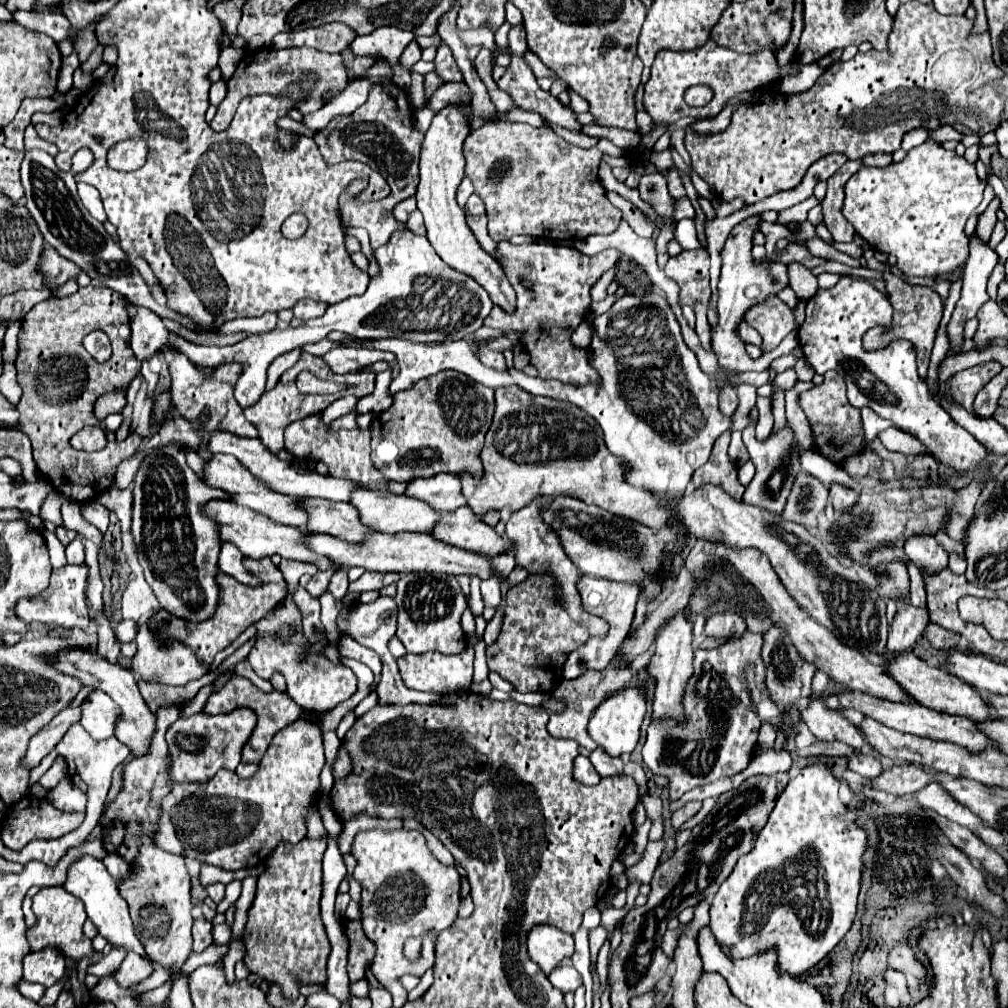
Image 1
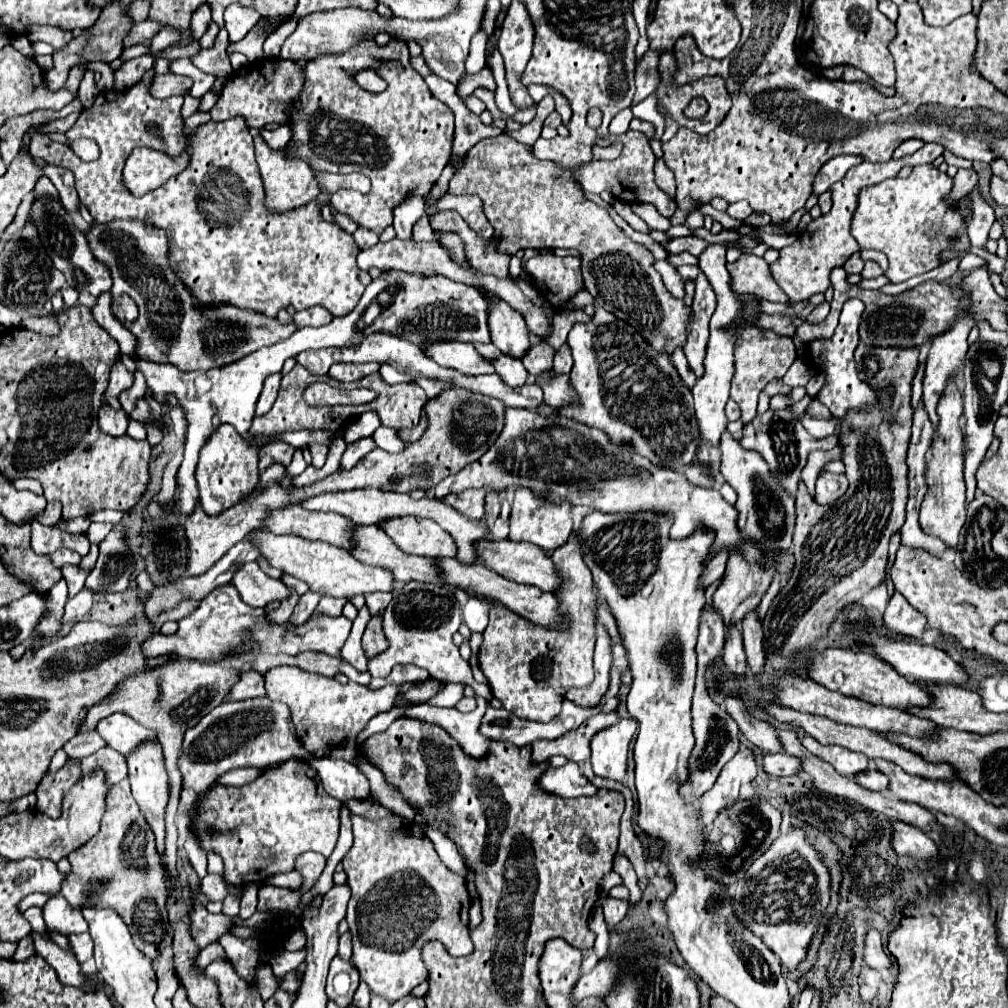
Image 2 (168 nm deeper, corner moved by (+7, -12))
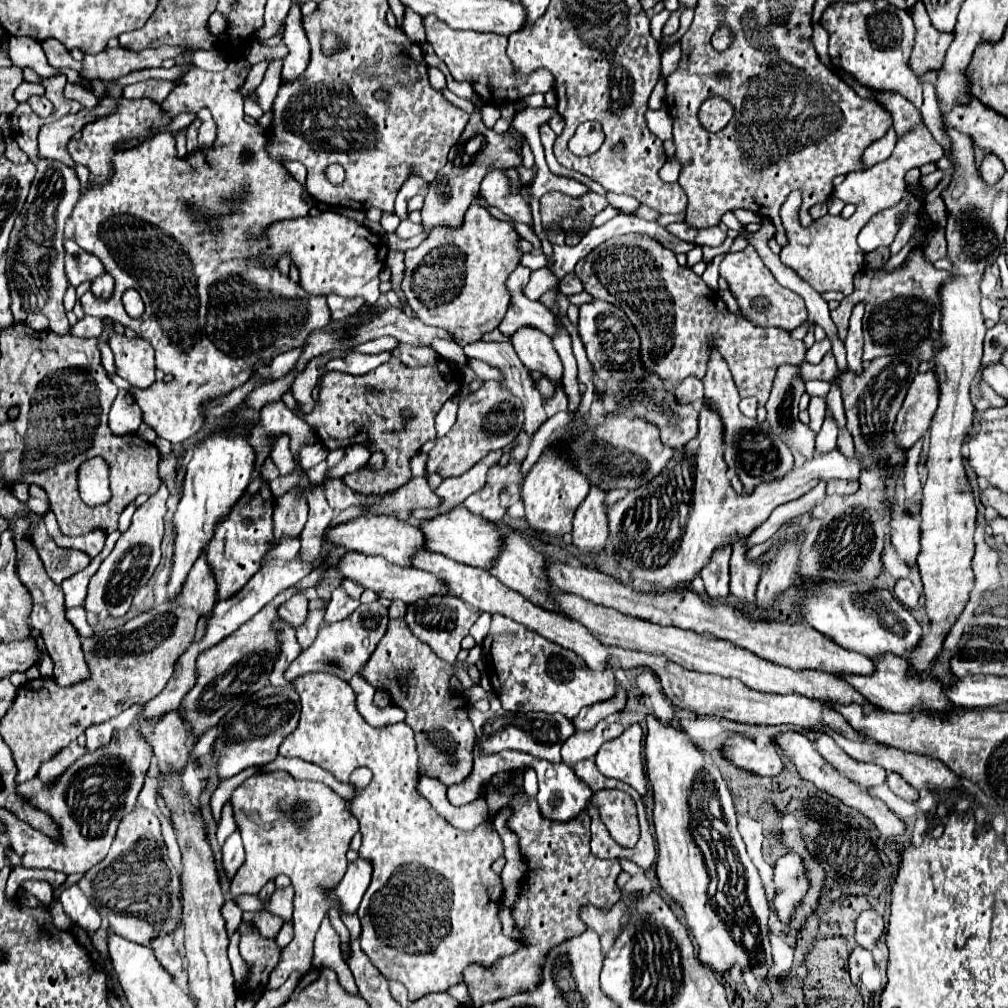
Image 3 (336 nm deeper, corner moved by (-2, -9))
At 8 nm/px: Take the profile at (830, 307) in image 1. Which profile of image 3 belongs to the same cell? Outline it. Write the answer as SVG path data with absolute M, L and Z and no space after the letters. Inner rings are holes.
M856 304L852 318L850 318L848 338L846 338L848 364L850 364L852 372L856 372L856 374L862 372L862 314L864 314L864 306Z

